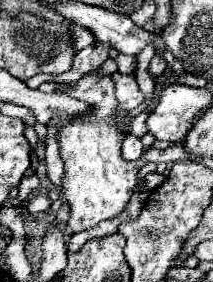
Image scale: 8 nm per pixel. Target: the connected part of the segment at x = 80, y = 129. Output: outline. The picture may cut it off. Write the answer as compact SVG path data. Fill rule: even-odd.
M100 70L88 72L78 82L62 84L66 90L58 90L62 94L70 94L76 100L84 100L90 104L88 114L78 114L70 118L54 116L58 128L58 146L60 158L64 160L64 178L60 184L60 196L70 206L68 228L72 232L84 232L92 226L98 226L102 220L116 218L128 206L128 200L138 184L138 170L150 162L178 162L186 160L190 154L180 144L172 144L166 150L148 150L142 154L138 162L126 162L120 154L124 130L118 126L118 100L114 98L114 82L110 76L100 76Z

